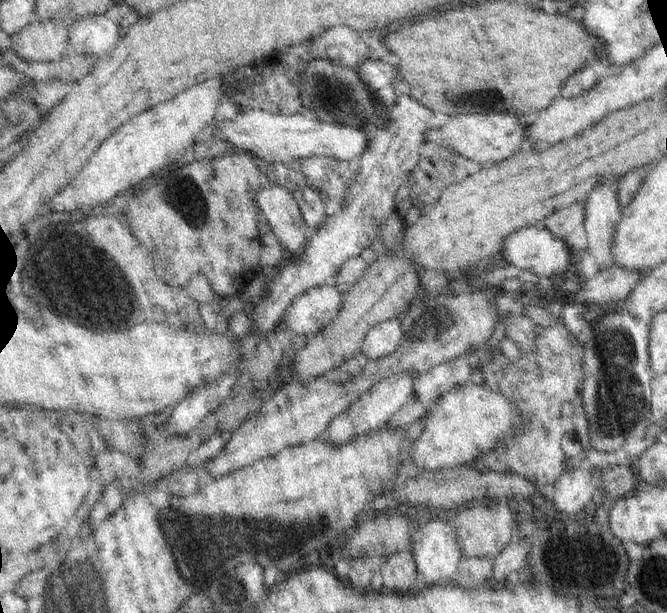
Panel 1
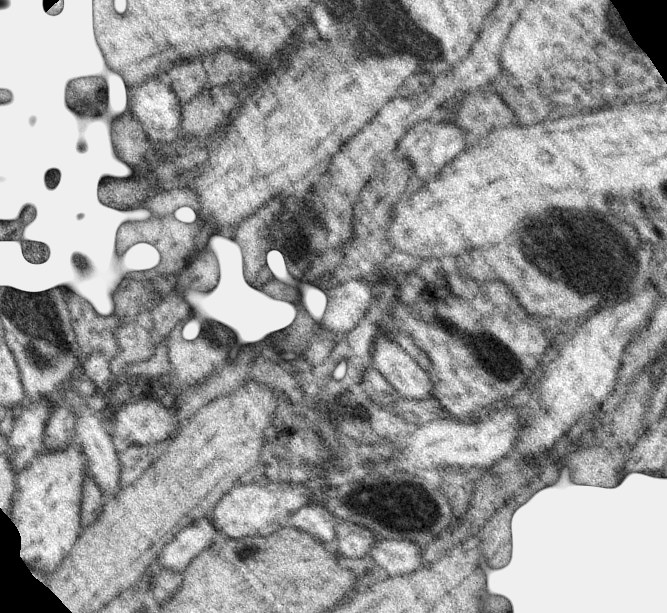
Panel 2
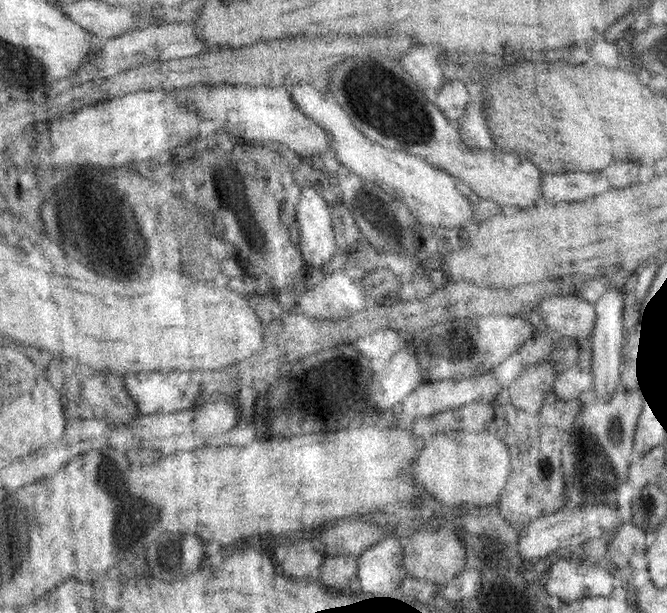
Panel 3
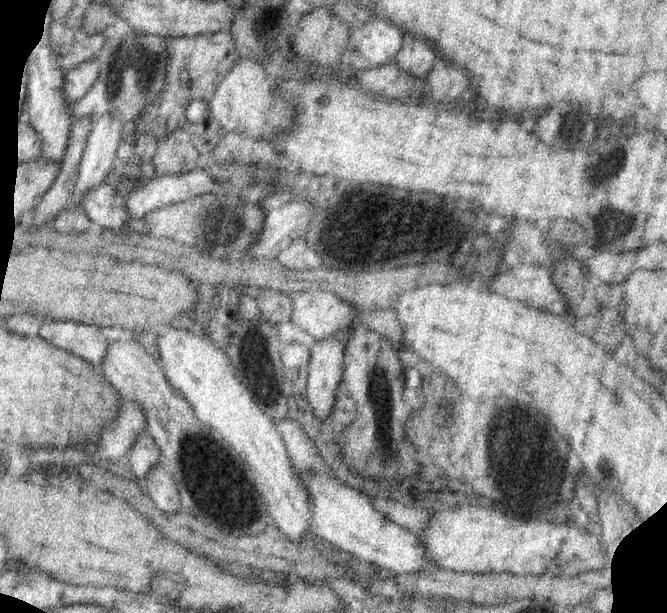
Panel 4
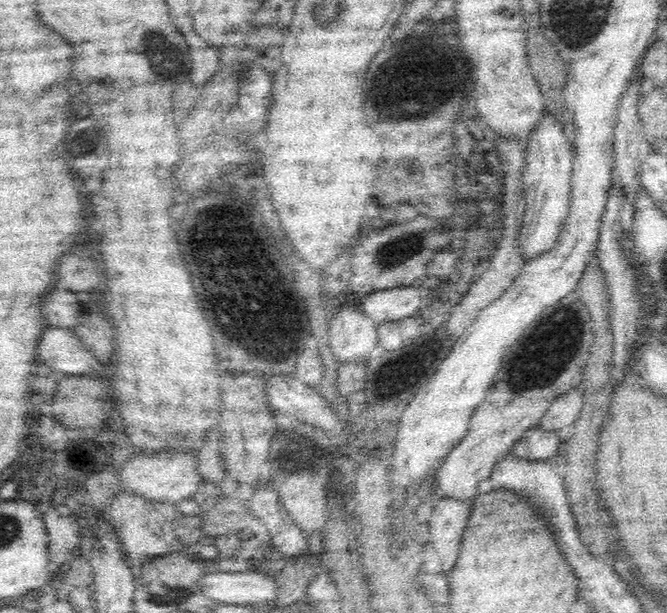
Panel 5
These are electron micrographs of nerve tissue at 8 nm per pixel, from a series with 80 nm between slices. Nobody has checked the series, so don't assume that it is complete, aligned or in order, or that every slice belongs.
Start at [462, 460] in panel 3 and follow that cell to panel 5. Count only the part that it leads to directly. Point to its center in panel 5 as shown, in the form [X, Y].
[168, 480]

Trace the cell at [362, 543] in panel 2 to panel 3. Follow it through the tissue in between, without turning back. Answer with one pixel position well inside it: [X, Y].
[454, 99]

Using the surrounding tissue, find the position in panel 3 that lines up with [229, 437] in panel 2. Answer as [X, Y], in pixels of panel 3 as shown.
[491, 251]

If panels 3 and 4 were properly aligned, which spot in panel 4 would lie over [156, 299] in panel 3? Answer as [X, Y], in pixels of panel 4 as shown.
[498, 375]

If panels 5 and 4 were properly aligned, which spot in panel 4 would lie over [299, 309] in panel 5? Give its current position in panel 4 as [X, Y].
[350, 267]

